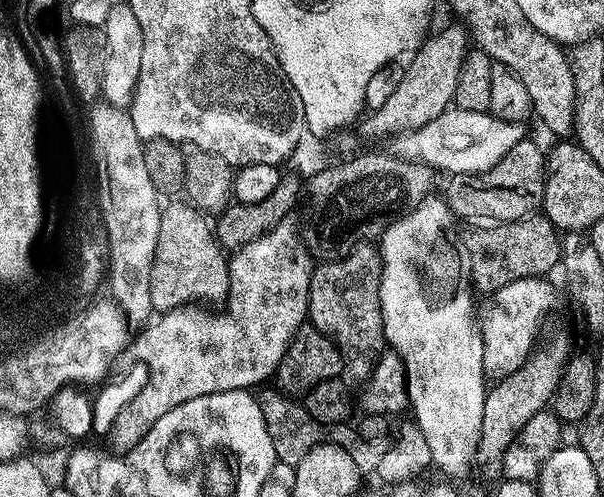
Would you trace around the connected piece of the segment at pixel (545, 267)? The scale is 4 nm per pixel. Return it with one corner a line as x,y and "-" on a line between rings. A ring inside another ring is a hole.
534,213
524,219
497,221
482,227
485,227
482,231
473,231
469,235
467,275
473,278
474,288
477,286
481,291
494,293
520,278
548,276
548,271
562,262
562,236
544,214

